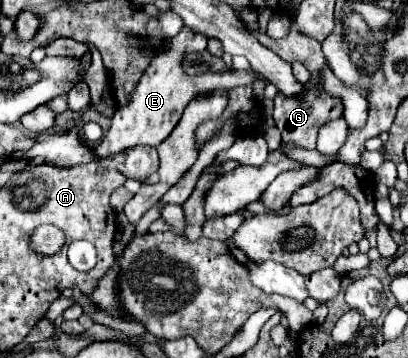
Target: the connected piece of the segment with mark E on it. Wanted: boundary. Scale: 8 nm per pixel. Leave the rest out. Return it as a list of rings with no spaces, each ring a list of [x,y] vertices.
[[[184,26],[178,35],[170,39],[168,49],[156,53],[156,57],[150,61],[148,69],[144,71],[142,79],[138,81],[136,89],[132,91],[132,97],[128,99],[128,103],[124,107],[118,107],[114,117],[112,117],[112,125],[106,133],[106,137],[102,139],[102,143],[96,147],[96,153],[100,157],[108,157],[114,153],[120,153],[124,149],[136,147],[136,145],[160,145],[176,127],[176,123],[180,121],[180,115],[184,111],[184,107],[200,93],[204,91],[216,91],[216,89],[232,89],[238,85],[252,85],[252,81],[256,77],[262,75],[254,75],[254,73],[228,73],[228,71],[202,71],[196,75],[188,75],[184,71],[184,57],[186,53],[200,53],[206,51],[206,43],[208,37],[203,34],[196,33],[190,28]]]

